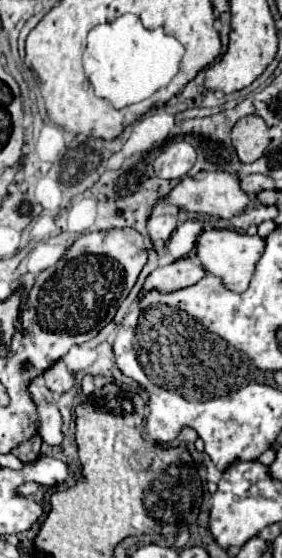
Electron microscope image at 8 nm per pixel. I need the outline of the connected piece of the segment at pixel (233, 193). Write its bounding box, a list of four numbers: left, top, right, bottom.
[166,172,250,218]

